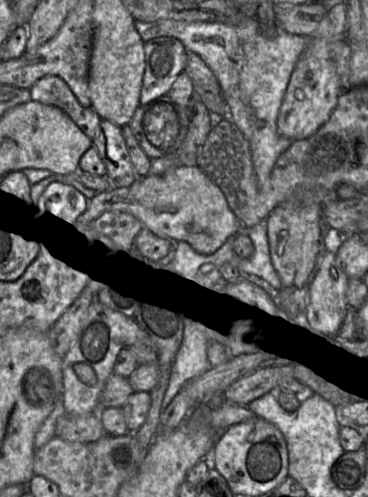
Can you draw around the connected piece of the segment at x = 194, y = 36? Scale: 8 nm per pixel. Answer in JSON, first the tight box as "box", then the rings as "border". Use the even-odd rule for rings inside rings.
{"box":[135,18,310,185],"border":[[[245,18],[238,24],[225,24],[223,22],[191,22],[172,19],[160,19],[154,22],[135,20],[135,28],[143,42],[167,36],[178,39],[189,52],[196,53],[213,71],[228,107],[230,118],[241,130],[248,140],[252,155],[252,162],[259,185],[263,185],[280,157],[293,141],[282,136],[277,128],[277,118],[286,89],[294,70],[295,64],[306,49],[310,39],[297,34],[290,34],[278,27],[275,38],[266,38],[260,33],[260,24],[257,18]]]}

